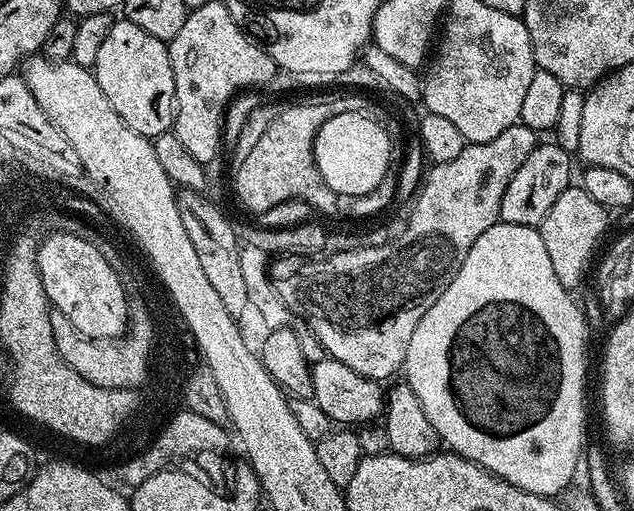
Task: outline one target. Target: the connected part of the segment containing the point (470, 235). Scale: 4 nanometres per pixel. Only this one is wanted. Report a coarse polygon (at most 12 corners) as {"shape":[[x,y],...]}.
{"shape":[[520,122],[433,164],[401,240],[274,259],[328,359],[378,382],[501,220]]}

